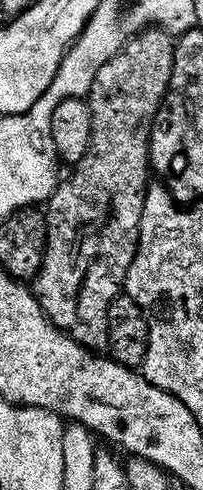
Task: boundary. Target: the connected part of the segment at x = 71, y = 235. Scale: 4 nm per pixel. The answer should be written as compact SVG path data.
M149 27L140 30L139 33L129 36L128 40L109 61L98 67L98 75L94 75L94 83L90 87L86 98L90 107L90 147L86 147L86 155L77 165L71 166L68 178L61 180L52 196L46 202L46 216L48 219L48 234L46 235L46 247L40 269L36 272L30 288L36 294L38 303L44 308L44 314L59 327L63 333L68 333L79 344L93 351L104 351L108 348L108 308L114 298L121 296L124 288L124 276L128 273L130 263L136 254L136 244L140 238L140 220L142 219L142 207L144 196L150 184L150 166L148 163L148 140L152 134L152 121L156 118L156 112L160 110L162 99L168 90L170 83L170 71L174 67L174 47L172 46L173 34L159 27Z

